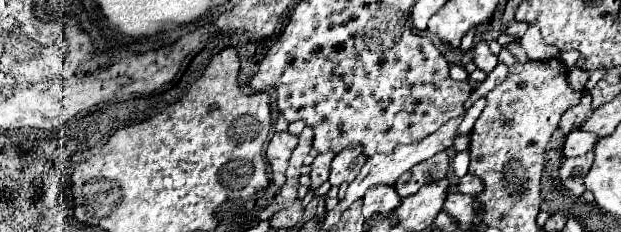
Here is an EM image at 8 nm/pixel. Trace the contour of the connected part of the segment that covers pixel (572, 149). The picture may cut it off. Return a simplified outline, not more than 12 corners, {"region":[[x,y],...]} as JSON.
{"region":[[575,129],[565,139],[563,157],[593,149],[597,135]]}

